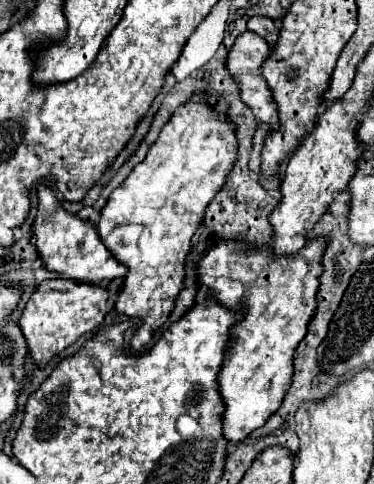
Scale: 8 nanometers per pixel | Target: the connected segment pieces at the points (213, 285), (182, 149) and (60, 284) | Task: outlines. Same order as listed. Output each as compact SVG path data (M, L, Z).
M226 240L212 246L198 262L198 284L206 286L222 306L244 312L244 318L230 330L230 348L218 374L224 402L222 434L230 444L240 444L252 430L264 426L290 388L292 356L316 310L324 246L322 240L312 240L294 256L274 258L272 252Z
M198 94L180 106L150 146L146 158L110 194L96 226L104 246L128 268L114 308L140 320L130 348L140 350L168 320L176 296L182 290L184 264L206 206L222 188L236 162L236 134L228 120L220 120L210 104Z
M44 280L26 302L18 326L28 342L28 354L38 368L44 368L50 358L74 344L82 334L92 332L104 322L108 308L108 290L96 284L78 284L74 280Z

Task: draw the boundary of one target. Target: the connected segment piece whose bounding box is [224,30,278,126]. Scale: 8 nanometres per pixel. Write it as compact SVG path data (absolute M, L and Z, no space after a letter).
M246 30L236 38L232 50L228 52L228 62L224 66L228 66L228 72L232 74L232 78L236 80L236 84L240 88L240 100L252 110L252 114L260 122L268 122L272 126L278 126L278 122L276 122L276 104L274 104L272 94L270 94L270 90L268 90L268 86L262 78L262 72L260 72L262 62L268 58L268 54L270 54L270 46L266 44L266 40L260 38L256 32Z

